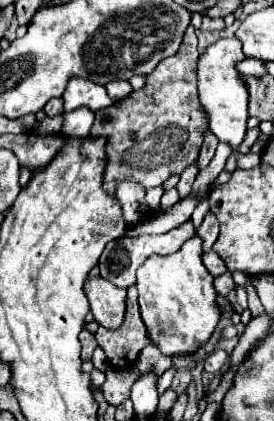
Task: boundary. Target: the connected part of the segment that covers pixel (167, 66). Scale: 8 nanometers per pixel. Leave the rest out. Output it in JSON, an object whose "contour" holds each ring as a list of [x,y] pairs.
{"contour":[[[189,24],[177,54],[161,60],[161,64],[145,76],[141,90],[95,112],[91,138],[107,138],[107,166],[103,172],[107,194],[115,196],[121,180],[137,180],[145,190],[161,186],[169,176],[179,176],[187,166],[195,164],[203,134],[209,128],[209,116],[205,116],[205,108],[201,108],[197,96],[197,56],[197,34]]]}

